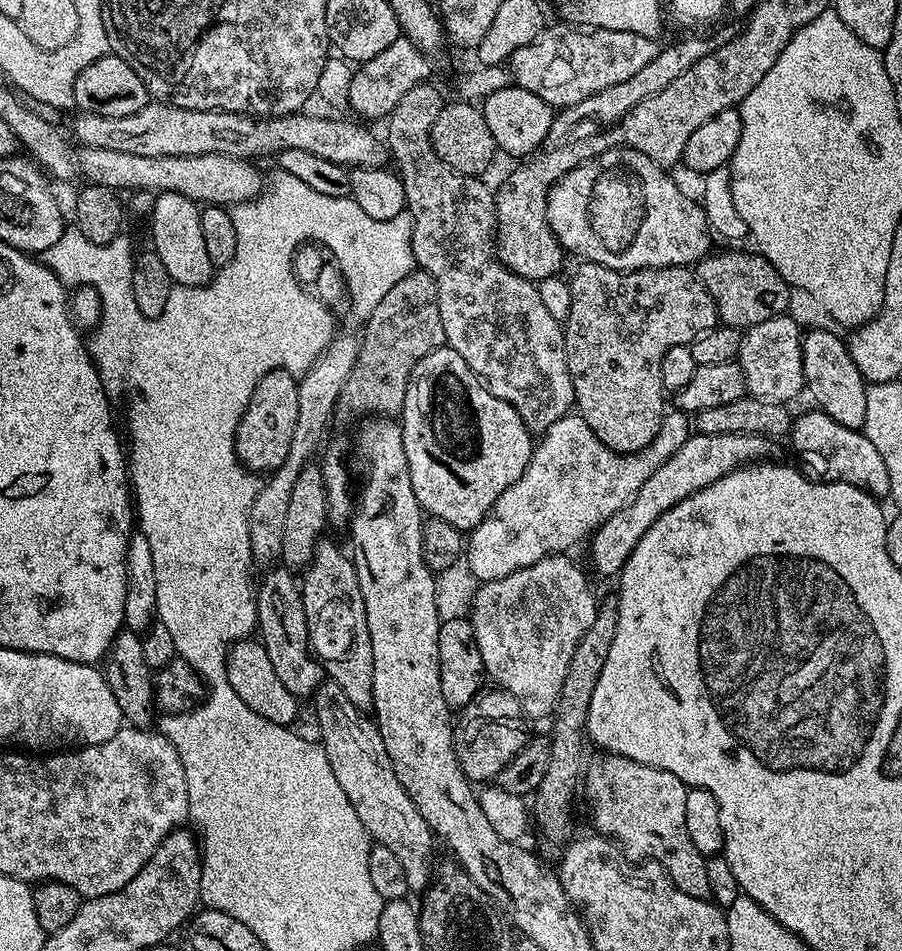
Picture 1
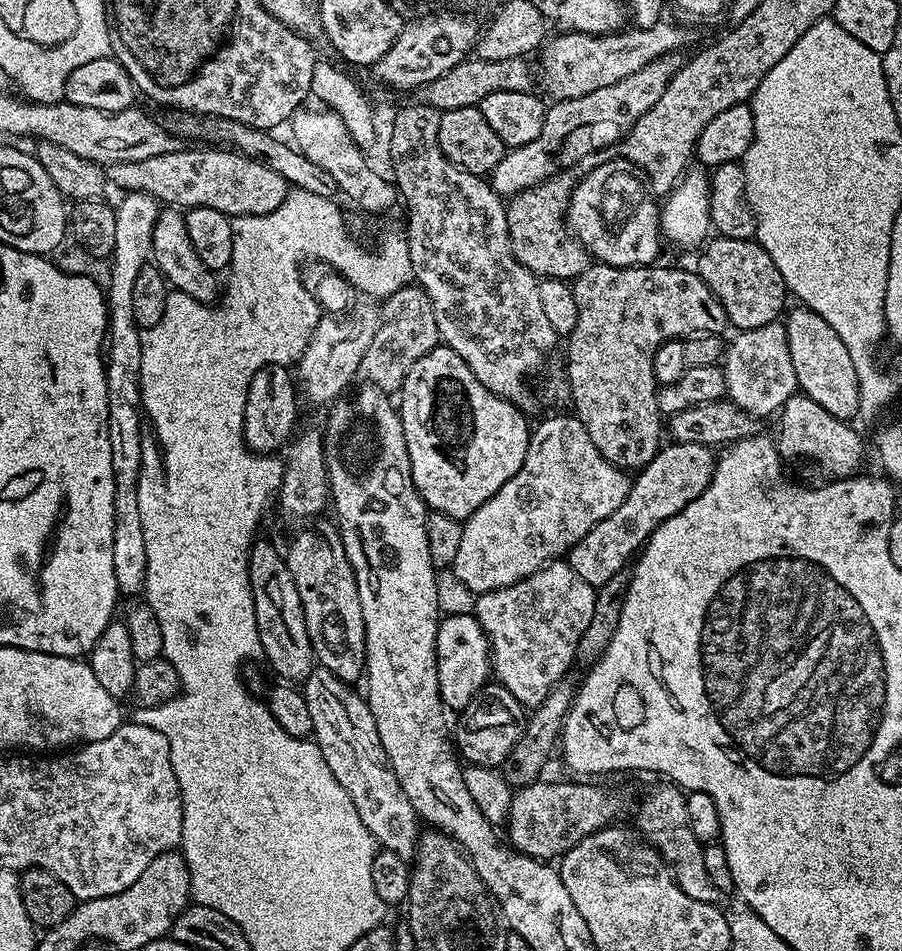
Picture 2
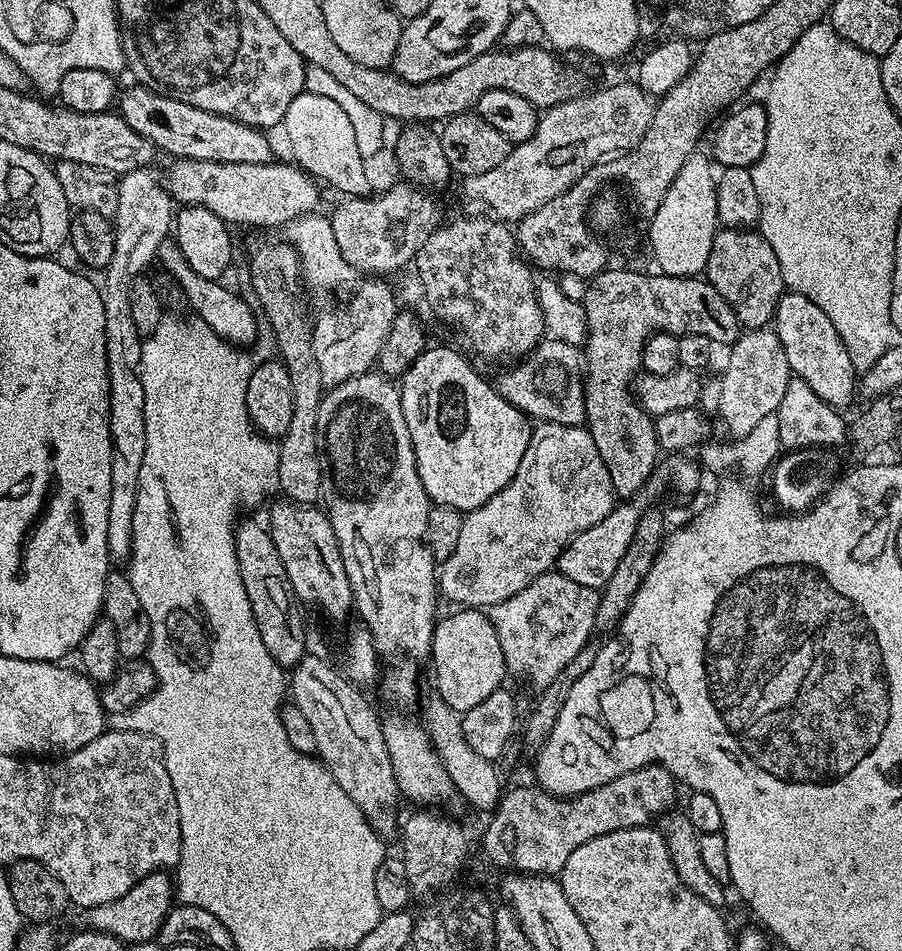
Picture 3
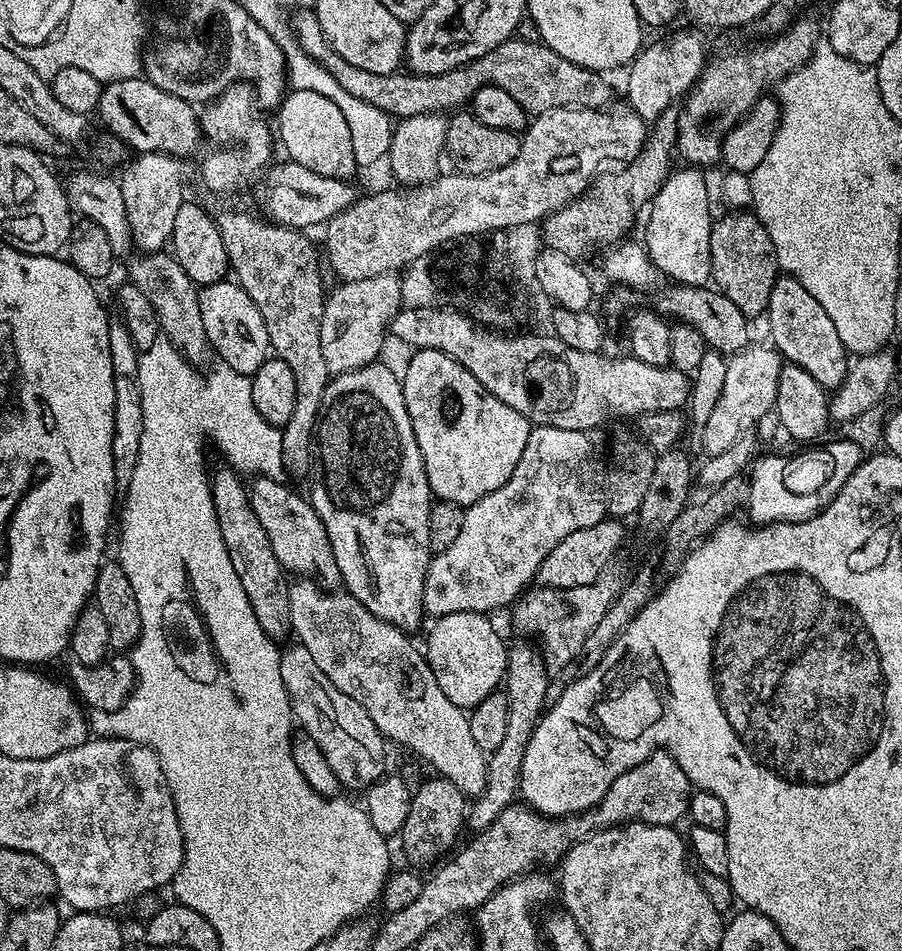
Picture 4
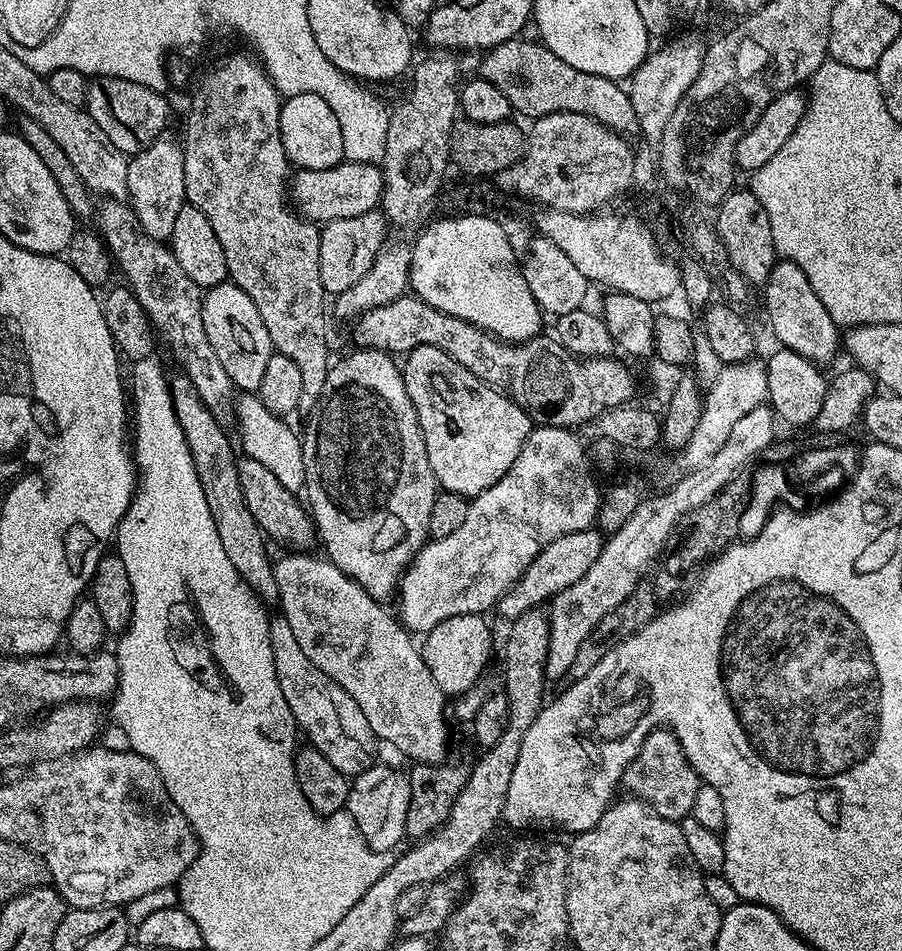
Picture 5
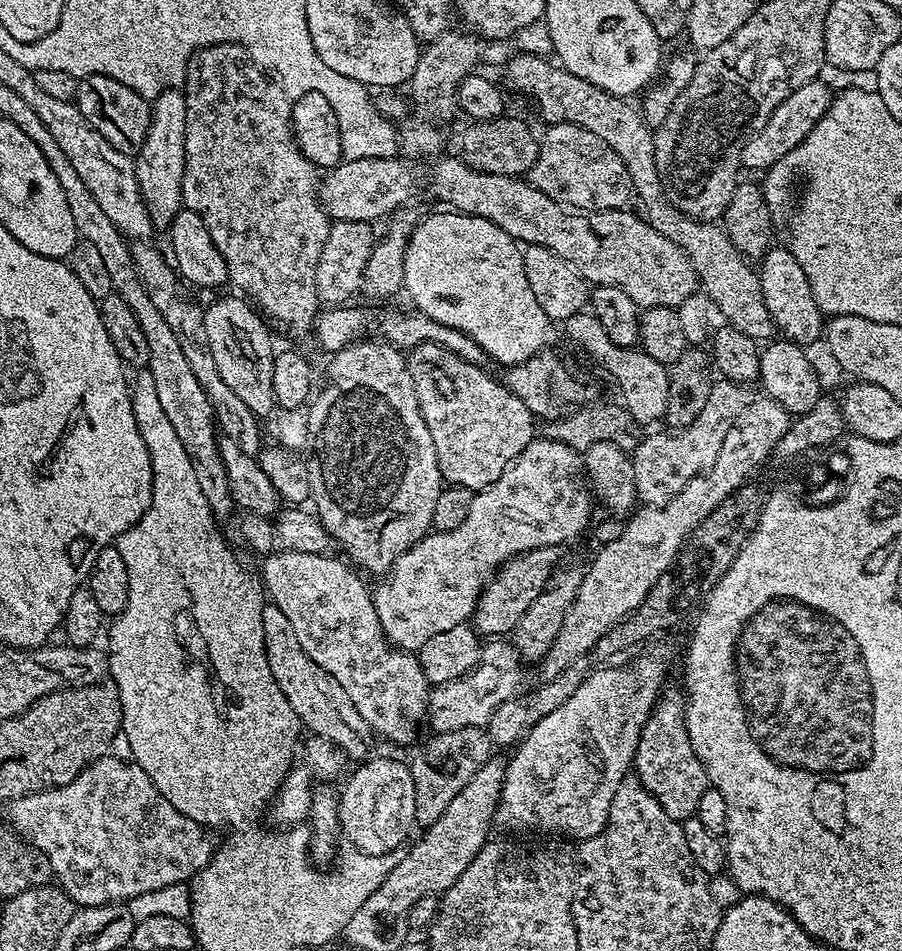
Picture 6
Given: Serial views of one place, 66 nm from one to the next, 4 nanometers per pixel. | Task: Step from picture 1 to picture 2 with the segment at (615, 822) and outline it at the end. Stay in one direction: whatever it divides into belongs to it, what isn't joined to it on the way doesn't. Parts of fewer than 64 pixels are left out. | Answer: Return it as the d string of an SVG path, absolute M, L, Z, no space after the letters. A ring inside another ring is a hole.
M660 782L657 788L652 788L645 794L644 801L636 812L636 828L641 832L639 835L668 863L682 894L690 894L690 898L698 902L714 905L721 903L722 893L718 886L714 886L714 882L710 882L710 874L706 874L704 845L694 838L694 830L690 830L690 817L686 814L686 795L677 785Z

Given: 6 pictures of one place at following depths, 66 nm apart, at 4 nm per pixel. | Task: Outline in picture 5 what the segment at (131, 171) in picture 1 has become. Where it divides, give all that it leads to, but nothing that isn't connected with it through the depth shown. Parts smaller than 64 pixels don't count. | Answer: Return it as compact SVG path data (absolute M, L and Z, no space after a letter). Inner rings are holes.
M343 162L326 170L301 168L290 184L290 200L296 211L305 220L321 225L338 218L358 218L358 214L377 211L383 198L384 173L375 164Z

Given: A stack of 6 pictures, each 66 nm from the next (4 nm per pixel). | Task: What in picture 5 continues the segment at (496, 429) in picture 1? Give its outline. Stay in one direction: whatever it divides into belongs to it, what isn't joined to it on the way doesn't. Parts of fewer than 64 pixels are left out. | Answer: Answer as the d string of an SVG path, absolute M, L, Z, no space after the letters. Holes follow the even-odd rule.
M418 346L405 360L402 371L406 394L410 394L416 411L437 485L459 496L482 494L514 466L514 458L533 430L531 418L509 396L474 378L466 366L458 366L450 354L442 354L434 346Z

